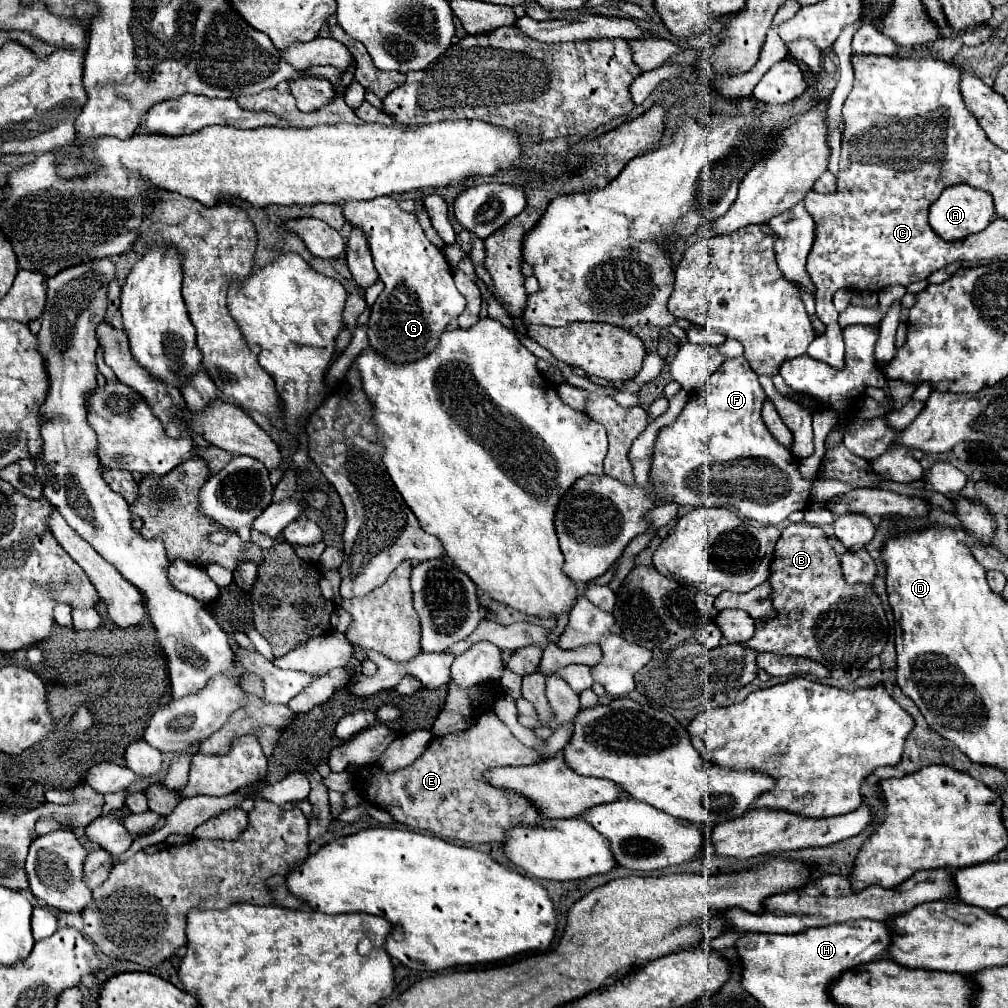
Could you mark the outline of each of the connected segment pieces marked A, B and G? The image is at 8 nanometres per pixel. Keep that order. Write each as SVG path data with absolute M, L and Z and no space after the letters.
M966 184L946 188L940 194L940 198L930 206L930 216L928 216L932 230L946 242L958 242L970 234L982 232L992 220L994 220L992 196L984 190L978 190L978 188L972 188Z
M788 524L782 530L782 536L776 542L772 576L768 582L774 586L772 602L780 616L762 622L756 622L756 634L744 646L758 652L780 652L786 656L804 656L824 664L828 670L860 670L872 656L878 656L888 640L888 620L882 608L882 602L872 586L856 584L850 586L844 582L840 572L840 562L834 548L828 544L828 538L822 528L802 524Z
M390 196L366 200L366 202L346 202L344 216L352 226L360 226L370 242L370 250L374 256L374 266L380 274L380 280L386 284L384 292L376 298L372 306L372 314L368 320L368 340L372 350L384 356L392 364L408 364L416 362L422 356L428 356L436 350L440 334L446 330L448 322L460 316L466 308L464 296L454 286L454 278L450 272L450 264L440 248L432 246L420 228L418 216L414 212L404 212L398 208L398 202Z

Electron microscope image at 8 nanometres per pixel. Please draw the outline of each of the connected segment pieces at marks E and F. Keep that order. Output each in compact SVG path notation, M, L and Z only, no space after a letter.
M486 712L468 730L432 738L432 742L428 744L424 754L406 768L398 768L394 772L386 772L378 764L360 768L354 774L352 786L368 804L390 812L390 816L396 822L406 824L410 828L428 830L432 834L438 834L440 838L446 838L446 840L452 838L452 840L462 840L462 842L470 842L470 844L504 842L506 832L512 826L518 826L518 824L534 826L544 818L536 812L536 808L530 804L530 800L526 800L524 796L516 796L514 792L500 792L498 788L492 788L490 784L486 784L486 780L482 780L482 774L484 774L484 770L494 768L494 766L522 766L522 764L534 764L534 762L540 762L538 752L534 748L524 746L514 734L510 734L508 726L496 714Z
M744 358L724 362L720 370L716 370L714 376L708 380L708 384L704 384L690 396L680 416L670 426L664 426L658 432L652 452L652 466L648 472L656 496L662 502L694 506L696 494L700 496L700 506L736 508L746 518L772 526L782 524L792 512L804 510L810 502L810 490L814 482L802 480L796 458L790 454L786 446L778 444L776 438L770 436L760 416L764 400L766 394L758 382L758 376L752 372L752 368L748 368Z

